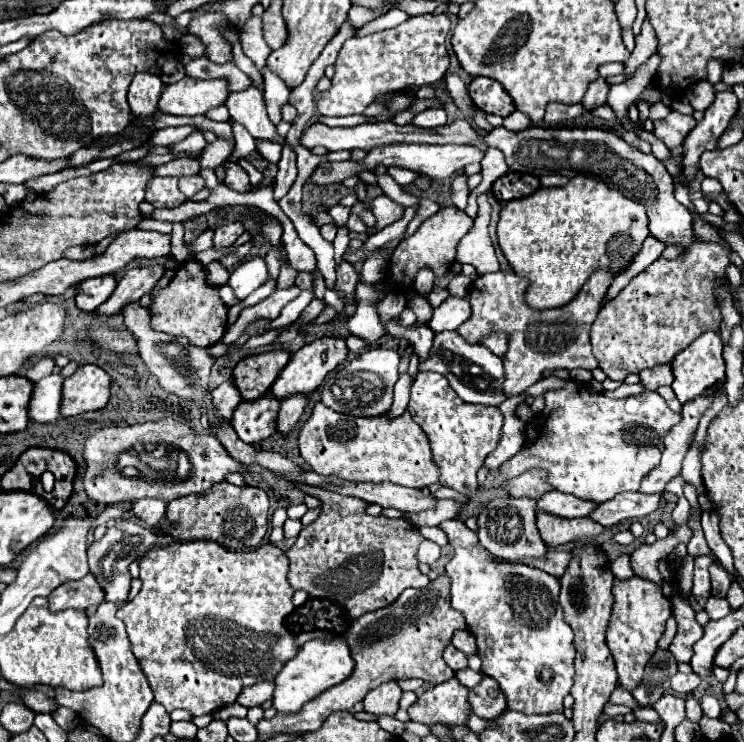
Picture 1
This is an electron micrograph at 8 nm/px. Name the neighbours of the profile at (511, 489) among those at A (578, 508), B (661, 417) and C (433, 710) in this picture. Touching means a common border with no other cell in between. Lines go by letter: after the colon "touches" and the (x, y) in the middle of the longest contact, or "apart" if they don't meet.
A: touches (543, 492)
B: touches (534, 470)
C: apart

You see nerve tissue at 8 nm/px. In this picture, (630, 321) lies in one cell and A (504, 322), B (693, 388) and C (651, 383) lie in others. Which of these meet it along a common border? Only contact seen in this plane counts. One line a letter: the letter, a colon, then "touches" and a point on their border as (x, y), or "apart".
A: touches (590, 339)
B: touches (692, 342)
C: touches (654, 365)

